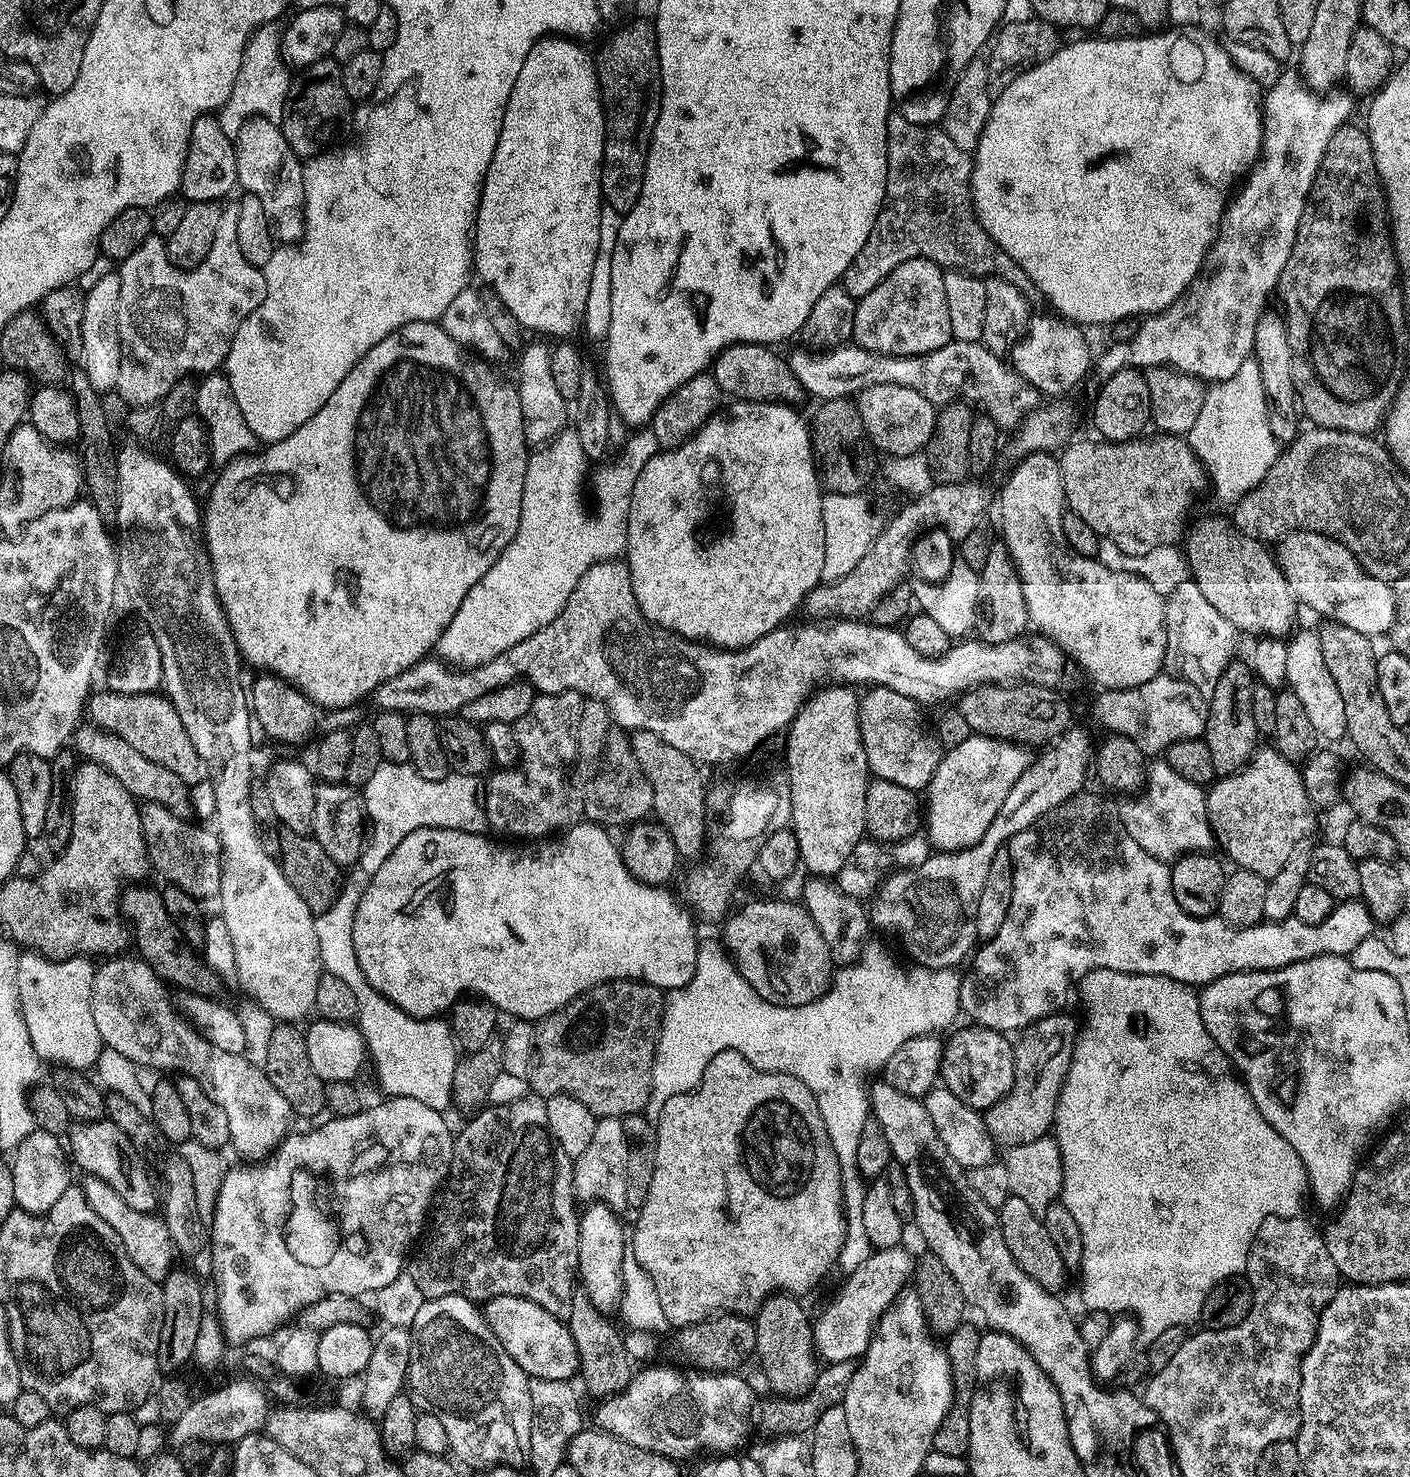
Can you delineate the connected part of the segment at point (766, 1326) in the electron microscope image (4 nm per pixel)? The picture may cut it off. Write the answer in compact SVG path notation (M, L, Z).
M771 1294L754 1313L756 1325L756 1350L755 1355L760 1356L760 1366L764 1376L768 1379L771 1391L781 1396L804 1396L810 1386L814 1386L818 1371L818 1357L812 1343L813 1321L808 1320L808 1312L799 1304L797 1297L792 1294Z

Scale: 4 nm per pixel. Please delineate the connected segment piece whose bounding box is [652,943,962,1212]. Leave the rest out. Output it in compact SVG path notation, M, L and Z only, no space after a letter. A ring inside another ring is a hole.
M701 943L696 949L696 969L694 970L692 981L681 988L671 989L664 997L664 1019L660 1021L660 1040L656 1043L656 1061L654 1062L654 1070L652 1071L653 1097L663 1098L673 1096L674 1094L694 1091L702 1082L702 1074L706 1070L710 1058L714 1058L716 1054L722 1054L726 1051L742 1054L742 1058L746 1058L749 1064L753 1064L755 1068L763 1072L785 1072L794 1078L798 1078L798 1082L806 1082L806 1086L810 1086L810 1090L816 1095L818 1110L822 1114L822 1122L826 1122L826 1134L830 1138L830 1146L834 1146L834 1154L838 1158L840 1177L842 1178L842 1190L844 1191L844 1208L852 1208L852 1212L862 1212L862 1198L864 1197L866 1184L860 1175L860 1171L857 1170L856 1162L858 1160L858 1142L862 1139L862 1130L870 1119L870 1092L866 1084L864 1088L864 1079L867 1078L868 1072L879 1073L888 1060L894 1058L894 1053L905 1042L910 1042L910 1038L940 1034L943 1033L943 1028L949 1027L948 1029L951 1029L953 1027L951 1024L955 1022L956 1016L959 1017L961 1015L960 981L962 979L961 973L956 970L920 970L917 971L917 976L903 976L894 965L890 964L882 956L874 957L869 964L864 963L857 962L843 965L833 975L832 982L828 985L828 990L823 992L814 1002L804 1004L801 1008L780 1008L777 1004L771 1004L763 1000L752 989L746 982L746 978L742 978L742 974L738 974L735 964L732 963L728 954L719 943Z

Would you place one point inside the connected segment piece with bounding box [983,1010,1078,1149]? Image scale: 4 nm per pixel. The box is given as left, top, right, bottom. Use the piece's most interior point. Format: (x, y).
(1043, 1052)

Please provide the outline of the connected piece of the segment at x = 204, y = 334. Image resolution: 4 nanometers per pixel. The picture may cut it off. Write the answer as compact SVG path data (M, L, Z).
M230 202L230 204L227 204L223 205L220 214L220 232L214 238L214 246L210 250L208 257L198 267L191 270L181 270L173 266L168 257L165 237L155 234L148 236L146 242L142 242L142 246L138 246L138 250L134 250L134 254L130 254L130 258L119 261L118 271L122 282L122 290L118 294L118 338L122 346L122 362L118 366L118 382L116 383L115 391L117 393L120 392L121 398L132 408L145 408L147 404L158 402L176 385L176 381L196 374L192 372L205 374L217 371L223 365L225 358L228 357L230 342L234 338L238 326L242 326L244 319L250 314L254 314L254 310L258 310L266 298L266 278L263 271L253 266L250 262L246 262L246 257L242 254L242 250L238 250L238 222L236 221L238 218L238 203Z

